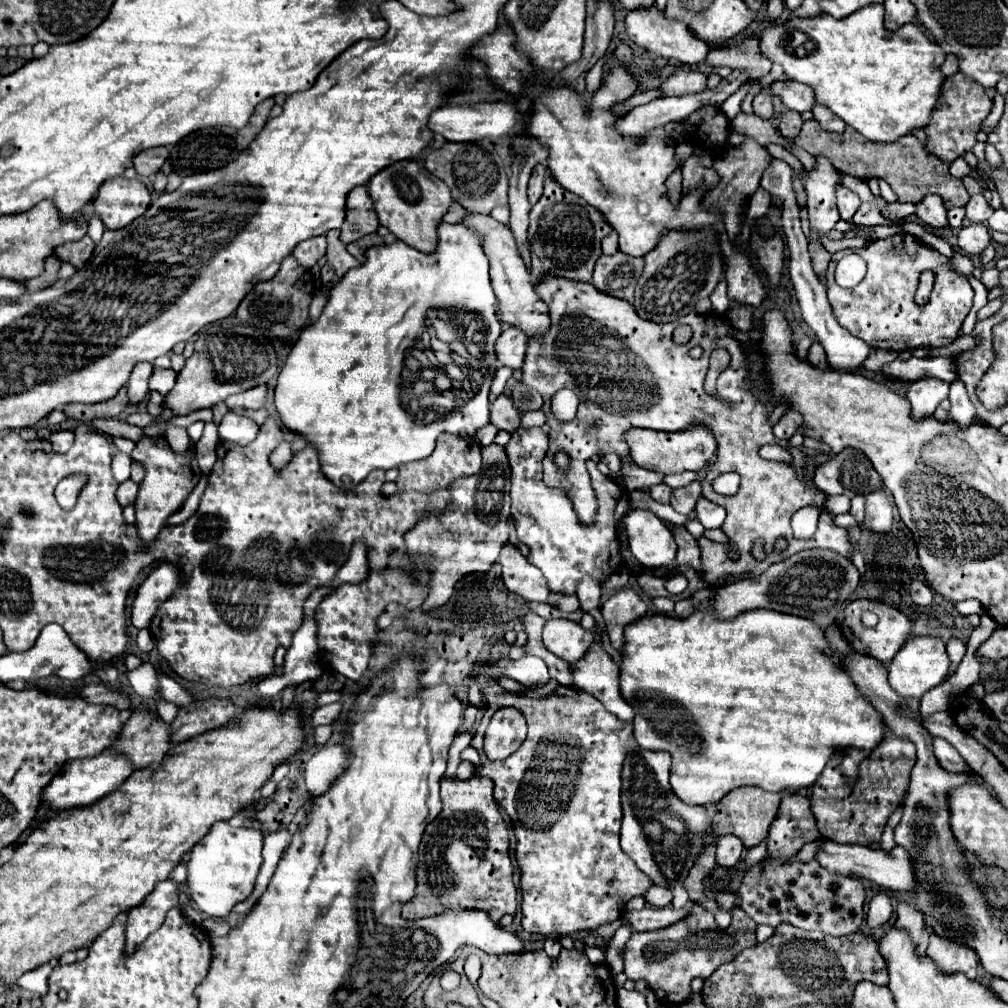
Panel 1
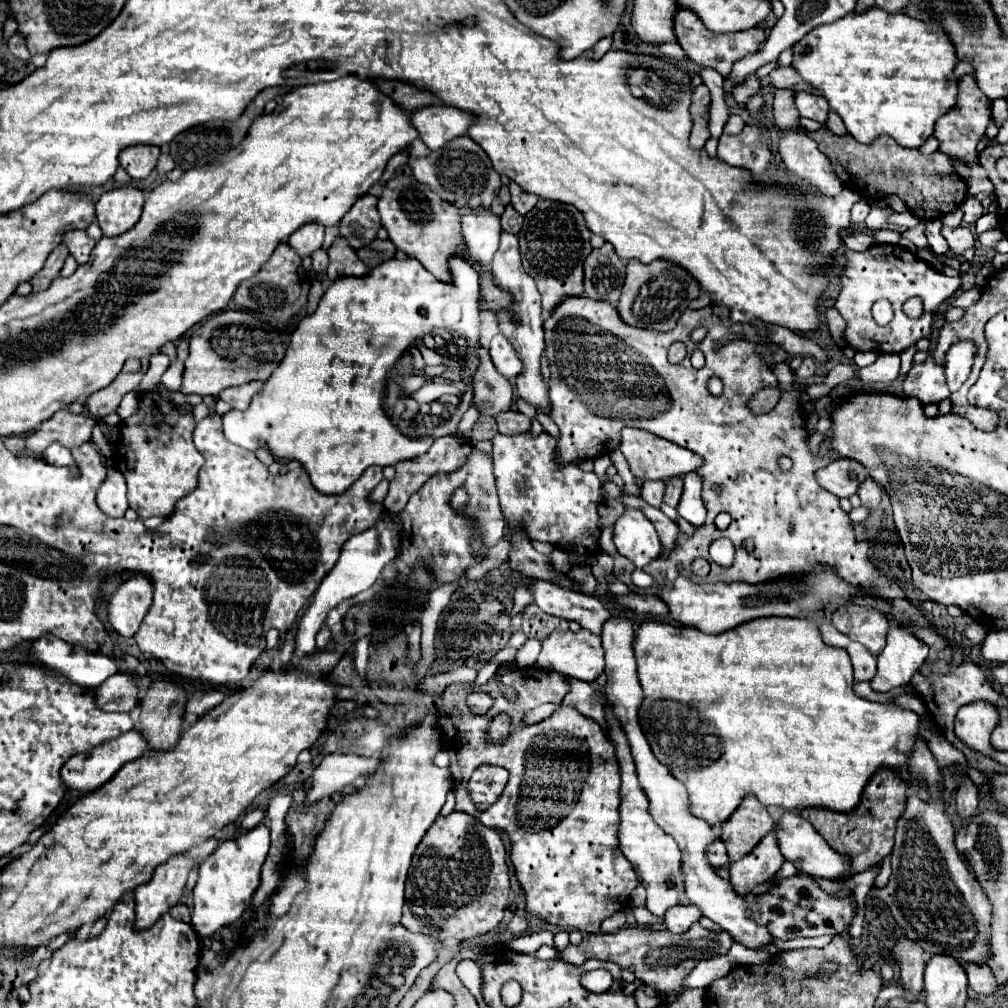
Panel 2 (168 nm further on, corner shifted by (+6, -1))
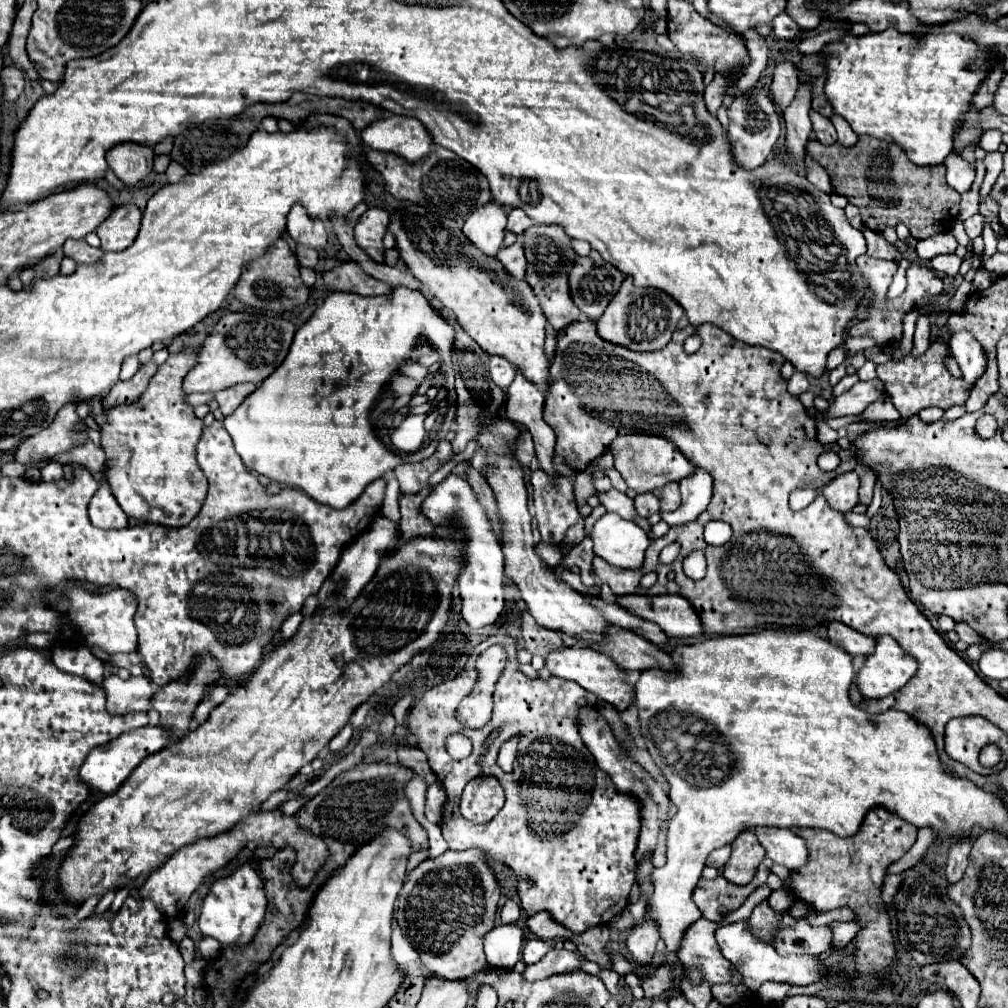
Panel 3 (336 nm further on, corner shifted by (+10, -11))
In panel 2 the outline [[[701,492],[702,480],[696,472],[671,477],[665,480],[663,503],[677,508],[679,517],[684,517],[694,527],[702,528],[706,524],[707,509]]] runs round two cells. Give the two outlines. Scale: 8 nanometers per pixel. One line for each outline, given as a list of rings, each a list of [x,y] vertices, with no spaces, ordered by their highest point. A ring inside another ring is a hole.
[[[696,472],[687,473],[683,476],[683,493],[677,512],[679,517],[684,517],[686,521],[696,528],[702,528],[706,524],[707,509],[703,503],[702,480]]]
[[[683,476],[671,477],[665,480],[663,503],[670,505],[670,507],[677,508],[683,493],[683,484]]]

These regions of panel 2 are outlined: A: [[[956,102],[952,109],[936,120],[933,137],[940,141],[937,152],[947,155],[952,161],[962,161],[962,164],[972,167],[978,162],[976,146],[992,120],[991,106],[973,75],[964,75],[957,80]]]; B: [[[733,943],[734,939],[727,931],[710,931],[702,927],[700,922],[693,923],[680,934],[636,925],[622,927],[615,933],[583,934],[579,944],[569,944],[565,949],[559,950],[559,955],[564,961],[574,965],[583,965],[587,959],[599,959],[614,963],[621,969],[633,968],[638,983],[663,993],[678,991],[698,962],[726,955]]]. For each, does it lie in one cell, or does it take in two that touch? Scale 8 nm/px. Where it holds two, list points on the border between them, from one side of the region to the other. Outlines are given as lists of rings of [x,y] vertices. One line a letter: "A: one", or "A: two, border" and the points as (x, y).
A: one
B: one

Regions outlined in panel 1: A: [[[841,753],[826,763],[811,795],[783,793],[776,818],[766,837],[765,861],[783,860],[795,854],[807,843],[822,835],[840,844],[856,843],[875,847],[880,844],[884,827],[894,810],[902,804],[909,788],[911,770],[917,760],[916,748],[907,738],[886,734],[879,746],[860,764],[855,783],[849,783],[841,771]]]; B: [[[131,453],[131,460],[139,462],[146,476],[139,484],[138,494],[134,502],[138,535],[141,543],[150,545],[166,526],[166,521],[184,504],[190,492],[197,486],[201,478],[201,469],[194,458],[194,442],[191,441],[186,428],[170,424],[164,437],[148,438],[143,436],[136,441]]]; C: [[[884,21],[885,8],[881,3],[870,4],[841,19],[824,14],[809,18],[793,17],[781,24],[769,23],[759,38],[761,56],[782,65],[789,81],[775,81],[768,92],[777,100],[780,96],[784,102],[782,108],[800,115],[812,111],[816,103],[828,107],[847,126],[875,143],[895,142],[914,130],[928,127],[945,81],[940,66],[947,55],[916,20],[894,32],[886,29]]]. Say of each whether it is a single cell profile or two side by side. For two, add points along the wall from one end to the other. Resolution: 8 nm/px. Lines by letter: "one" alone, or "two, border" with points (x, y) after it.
A: two, border (809, 798), (810, 811), (813, 815), (817, 831), (820, 834)
B: two, border (164, 436), (168, 446), (175, 453), (182, 455), (187, 453), (191, 441)
C: two, border (789, 81), (799, 81), (809, 86), (814, 93), (816, 102)

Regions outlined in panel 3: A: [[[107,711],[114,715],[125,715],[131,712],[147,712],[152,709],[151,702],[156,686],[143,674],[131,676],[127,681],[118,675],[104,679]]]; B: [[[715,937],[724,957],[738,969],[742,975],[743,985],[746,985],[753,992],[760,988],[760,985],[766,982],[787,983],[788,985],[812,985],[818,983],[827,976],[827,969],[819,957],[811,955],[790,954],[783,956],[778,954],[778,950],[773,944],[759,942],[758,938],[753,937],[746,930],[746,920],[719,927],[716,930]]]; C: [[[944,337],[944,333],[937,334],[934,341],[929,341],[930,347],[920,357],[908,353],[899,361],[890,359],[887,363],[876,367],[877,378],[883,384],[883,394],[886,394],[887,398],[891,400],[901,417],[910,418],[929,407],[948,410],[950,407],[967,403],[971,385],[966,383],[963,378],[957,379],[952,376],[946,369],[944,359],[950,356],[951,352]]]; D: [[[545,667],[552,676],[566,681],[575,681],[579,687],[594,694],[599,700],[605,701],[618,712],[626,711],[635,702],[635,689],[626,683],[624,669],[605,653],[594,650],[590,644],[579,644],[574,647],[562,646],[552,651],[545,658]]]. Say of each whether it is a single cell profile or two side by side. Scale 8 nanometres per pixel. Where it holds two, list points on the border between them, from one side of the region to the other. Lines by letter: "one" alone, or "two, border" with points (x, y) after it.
A: one
B: one
C: one
D: one

